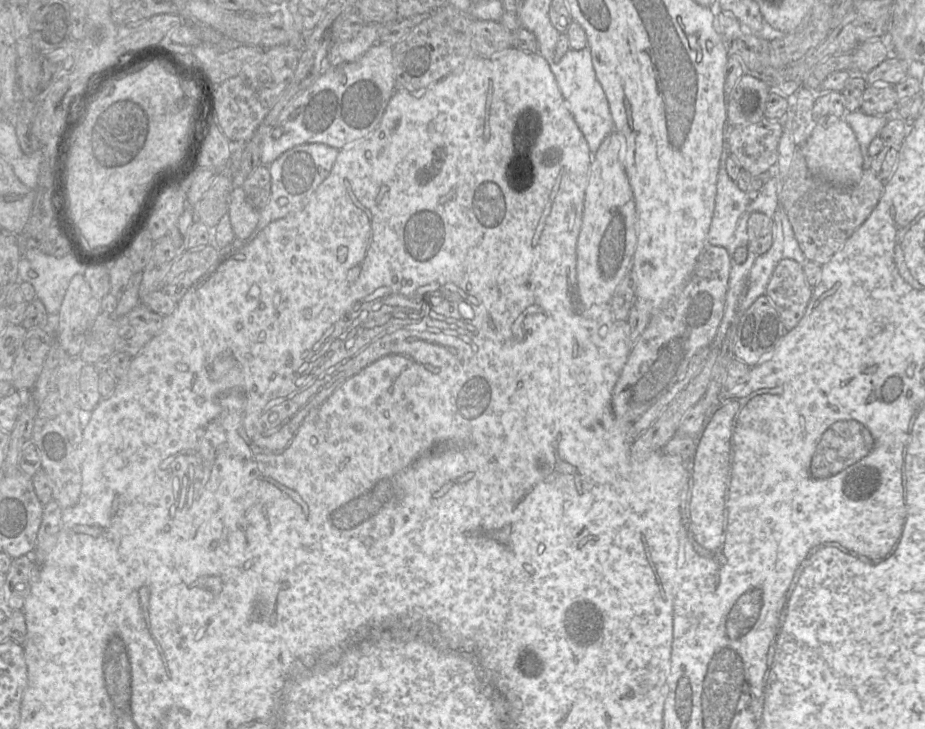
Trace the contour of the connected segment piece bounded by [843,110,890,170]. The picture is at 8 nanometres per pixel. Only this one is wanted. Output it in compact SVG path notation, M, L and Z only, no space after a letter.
M861 110L846 112L844 120L850 125L859 142L863 156L863 167L869 169L872 157L868 153L868 147L875 137L880 137L879 133L885 126L890 116L871 116Z

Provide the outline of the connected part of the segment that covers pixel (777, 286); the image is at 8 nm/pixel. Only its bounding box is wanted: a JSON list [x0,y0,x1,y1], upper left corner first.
[766,258,812,331]

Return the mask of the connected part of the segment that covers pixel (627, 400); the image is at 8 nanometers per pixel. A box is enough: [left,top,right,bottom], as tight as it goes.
[612,245,731,423]

